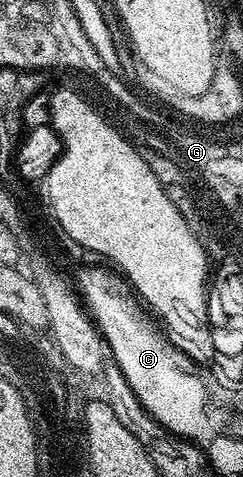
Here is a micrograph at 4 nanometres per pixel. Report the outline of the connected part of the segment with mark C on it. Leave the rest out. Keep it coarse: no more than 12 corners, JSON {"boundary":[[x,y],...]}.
{"boundary":[[81,264],[78,290],[111,360],[161,430],[202,448],[205,374],[132,286]]}

